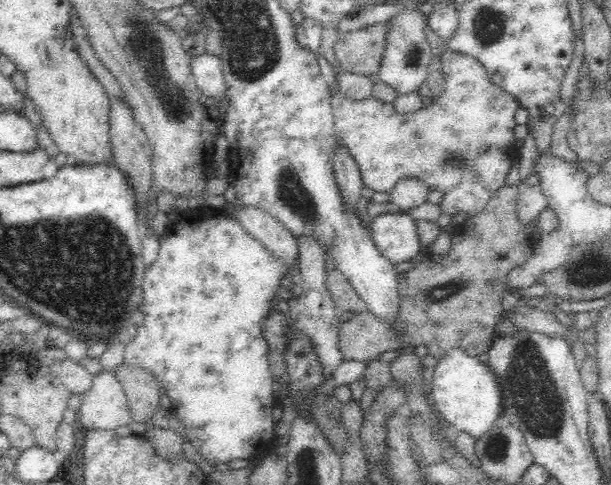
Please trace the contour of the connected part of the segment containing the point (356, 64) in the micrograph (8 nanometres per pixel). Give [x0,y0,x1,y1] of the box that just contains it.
[334,24,383,76]

